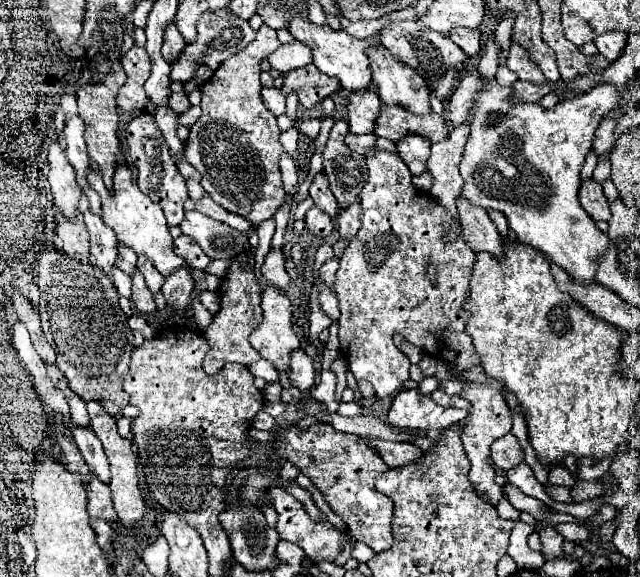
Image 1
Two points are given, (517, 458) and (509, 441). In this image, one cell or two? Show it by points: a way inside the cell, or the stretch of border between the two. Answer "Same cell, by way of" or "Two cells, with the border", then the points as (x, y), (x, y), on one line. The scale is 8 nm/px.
Same cell, by way of (514, 450)

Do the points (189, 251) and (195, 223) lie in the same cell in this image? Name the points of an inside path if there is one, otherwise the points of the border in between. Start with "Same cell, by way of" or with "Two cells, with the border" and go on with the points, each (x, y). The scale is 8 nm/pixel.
Two cells, with the border (183, 234), (190, 236), (190, 239), (197, 242), (201, 250), (212, 261)

